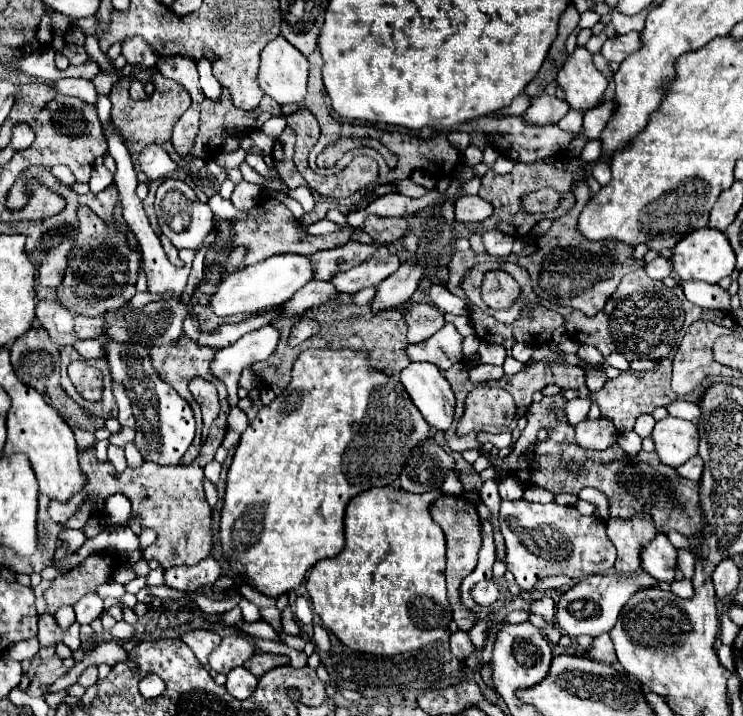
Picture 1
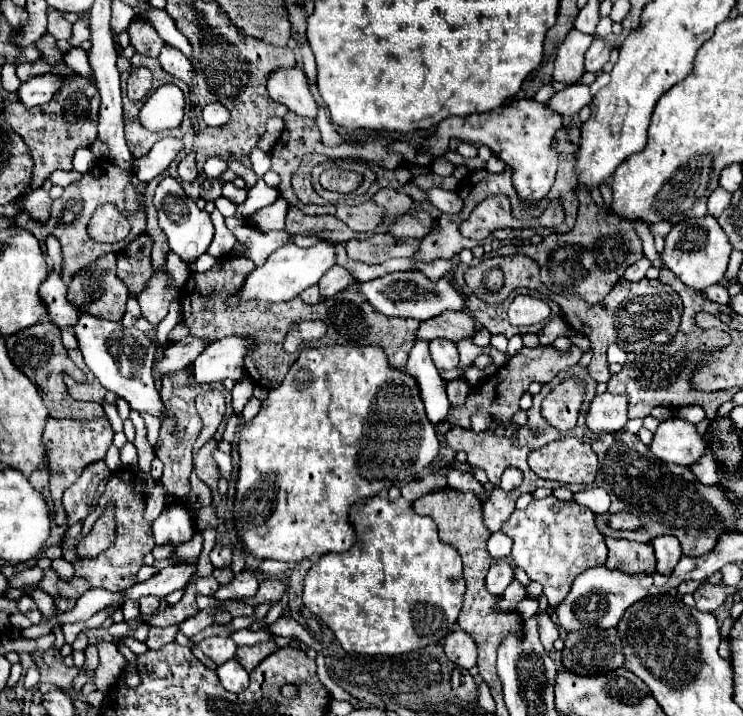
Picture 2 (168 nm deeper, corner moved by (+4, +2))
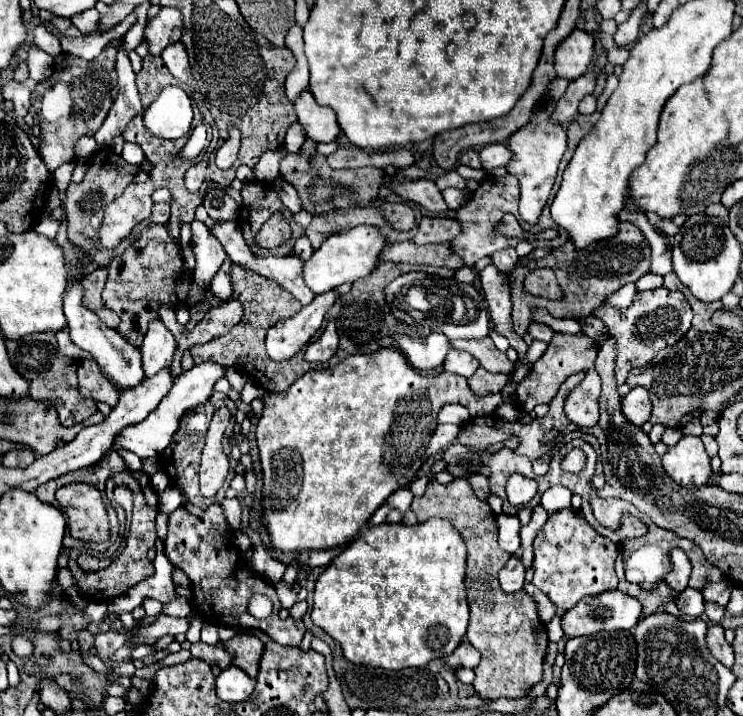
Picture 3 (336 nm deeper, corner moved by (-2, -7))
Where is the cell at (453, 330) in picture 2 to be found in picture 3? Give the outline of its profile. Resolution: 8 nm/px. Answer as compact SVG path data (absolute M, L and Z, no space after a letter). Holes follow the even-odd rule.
M487 337L487 341L453 341L453 349L463 349L471 353L489 373L511 375L515 371L515 361L507 359L507 355L493 345L491 337Z

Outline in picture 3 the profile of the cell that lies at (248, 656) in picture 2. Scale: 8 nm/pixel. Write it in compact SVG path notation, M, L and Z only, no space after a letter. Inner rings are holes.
M237 633L235 637L221 641L223 649L233 657L233 665L243 669L249 677L257 677L259 671L259 657L263 655L263 641L257 637L249 637L243 633Z

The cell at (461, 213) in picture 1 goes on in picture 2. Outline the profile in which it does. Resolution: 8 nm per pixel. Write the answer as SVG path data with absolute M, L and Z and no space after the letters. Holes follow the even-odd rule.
M429 190L427 198L443 212L443 214L461 214L465 208L465 202L455 194L447 190Z

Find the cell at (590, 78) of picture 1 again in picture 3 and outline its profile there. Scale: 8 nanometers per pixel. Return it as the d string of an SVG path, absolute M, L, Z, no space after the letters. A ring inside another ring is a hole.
M575 29L555 49L555 71L559 77L577 79L585 73L593 59L593 37L585 31Z

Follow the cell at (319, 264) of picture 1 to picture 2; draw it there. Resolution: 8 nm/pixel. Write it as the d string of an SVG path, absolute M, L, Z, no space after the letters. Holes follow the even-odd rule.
M373 234L369 240L345 242L347 256L365 264L383 264L391 258L411 256L419 248L419 240L397 240L389 234Z

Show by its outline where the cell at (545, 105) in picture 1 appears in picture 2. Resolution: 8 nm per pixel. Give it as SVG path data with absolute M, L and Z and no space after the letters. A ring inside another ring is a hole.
M577 84L573 88L565 88L565 90L557 92L545 106L551 108L553 112L561 114L561 116L573 116L573 114L577 114L589 102L591 102L589 86Z

